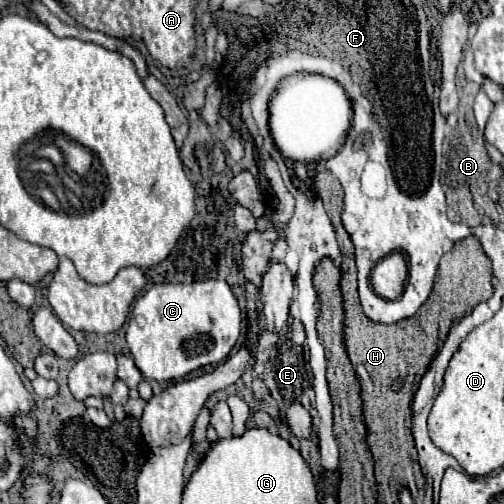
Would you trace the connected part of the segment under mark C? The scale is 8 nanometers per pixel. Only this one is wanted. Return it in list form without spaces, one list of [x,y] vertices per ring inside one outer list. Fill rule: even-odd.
[[[208,279],[194,281],[190,285],[152,285],[144,295],[138,297],[132,309],[126,341],[136,361],[136,367],[146,379],[154,379],[160,383],[182,379],[190,371],[220,363],[230,355],[240,337],[240,315],[240,305],[226,281]],[[198,335],[206,335],[212,345],[206,347],[202,353],[190,353],[186,345]]]

